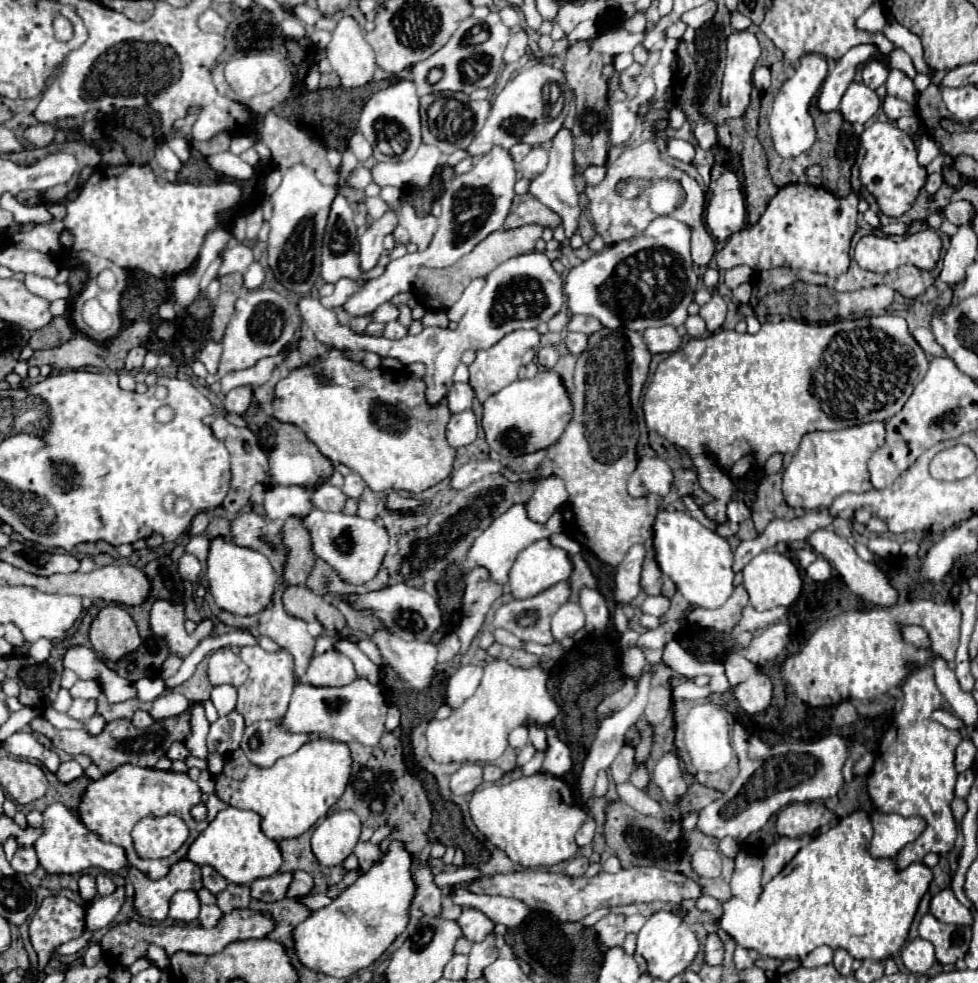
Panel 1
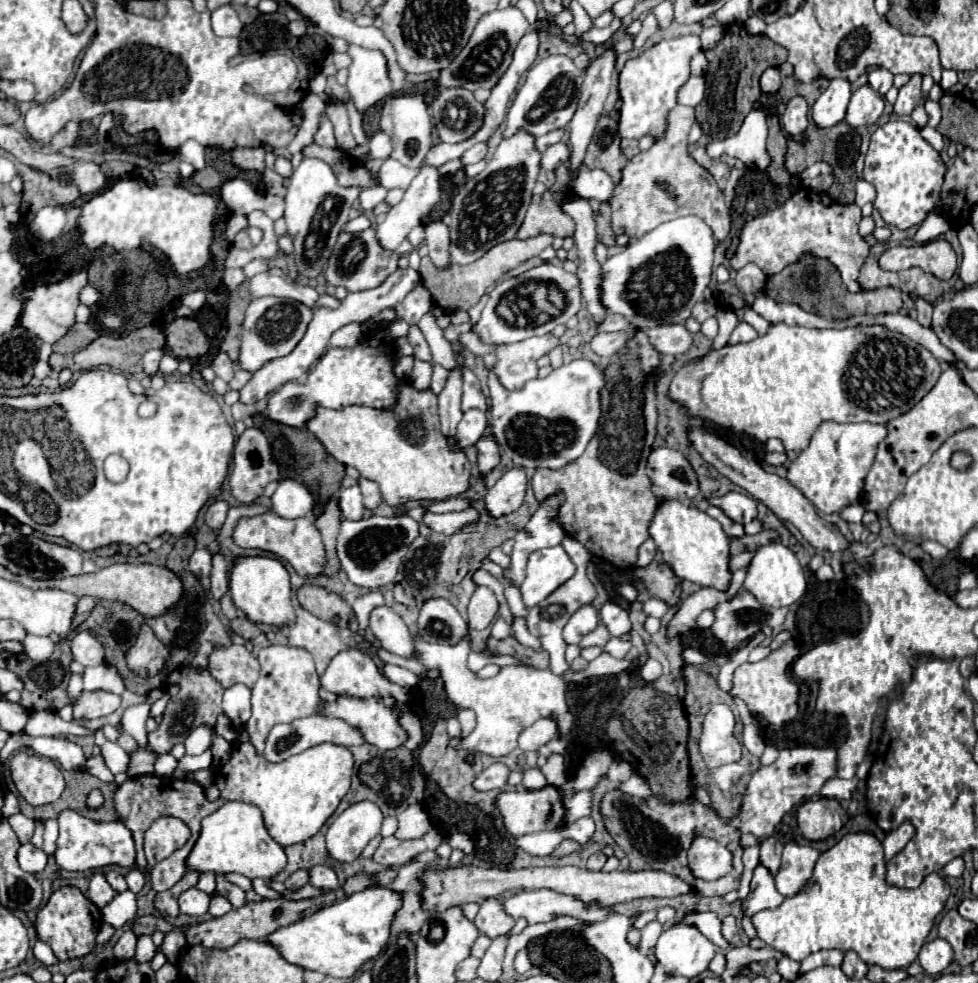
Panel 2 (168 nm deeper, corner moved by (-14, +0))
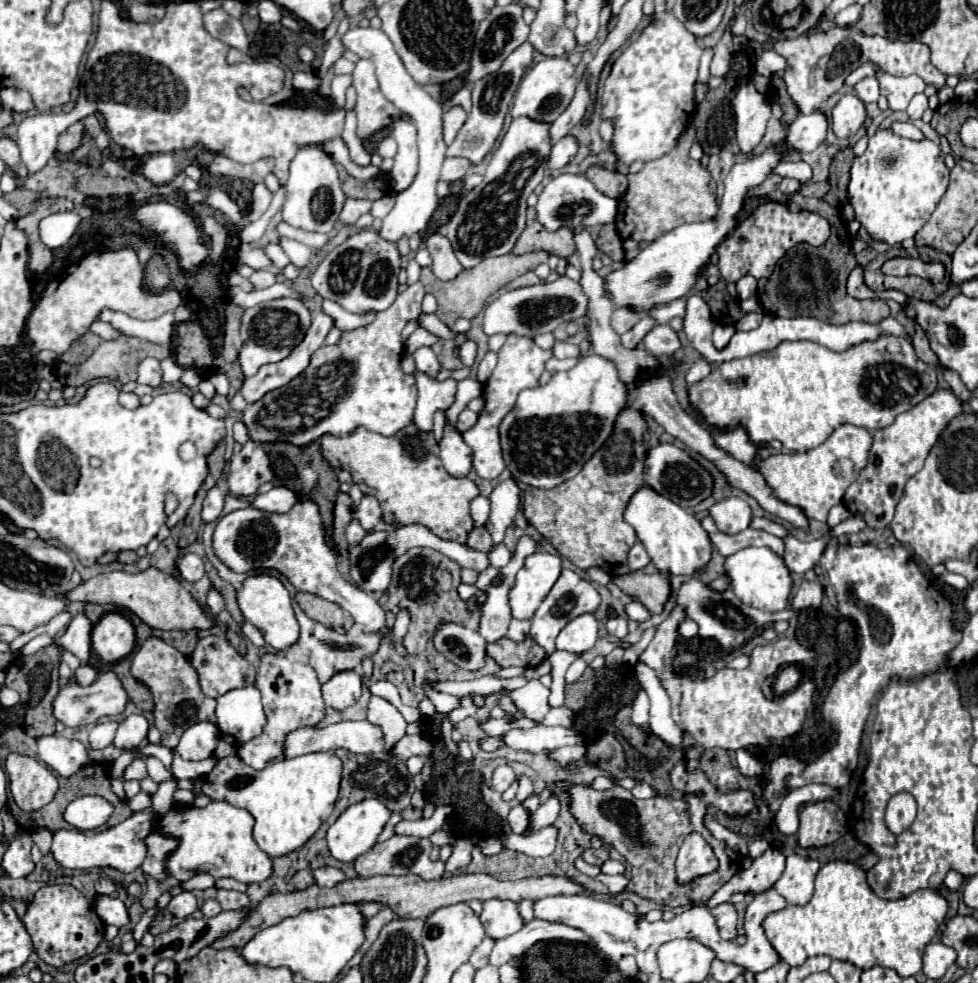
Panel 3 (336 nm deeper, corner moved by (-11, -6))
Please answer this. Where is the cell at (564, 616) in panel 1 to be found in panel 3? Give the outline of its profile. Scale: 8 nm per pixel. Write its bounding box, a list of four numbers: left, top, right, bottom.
[557,615,597,655]

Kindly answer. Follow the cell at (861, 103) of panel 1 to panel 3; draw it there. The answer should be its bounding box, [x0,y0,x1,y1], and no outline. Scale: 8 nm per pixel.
[831,95,865,139]

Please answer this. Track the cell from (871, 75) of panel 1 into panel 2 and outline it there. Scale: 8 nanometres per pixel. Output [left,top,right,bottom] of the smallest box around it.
[868,69,894,95]

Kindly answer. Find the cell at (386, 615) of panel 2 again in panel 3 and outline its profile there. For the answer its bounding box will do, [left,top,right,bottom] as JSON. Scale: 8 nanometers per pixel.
[213,499,389,637]

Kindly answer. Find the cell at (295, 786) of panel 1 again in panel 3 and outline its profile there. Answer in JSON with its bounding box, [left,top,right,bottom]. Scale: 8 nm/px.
[203,753,341,857]

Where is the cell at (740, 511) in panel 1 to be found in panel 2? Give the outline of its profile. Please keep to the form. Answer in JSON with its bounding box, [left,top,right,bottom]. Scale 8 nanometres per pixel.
[710,493,756,523]

